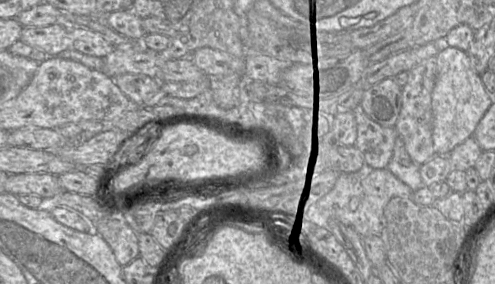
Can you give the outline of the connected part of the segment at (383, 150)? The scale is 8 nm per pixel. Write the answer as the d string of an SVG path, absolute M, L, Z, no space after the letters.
M361 105L354 110L357 122L357 140L355 147L363 154L365 164L375 168L387 168L398 137L394 127L384 127L372 120Z

